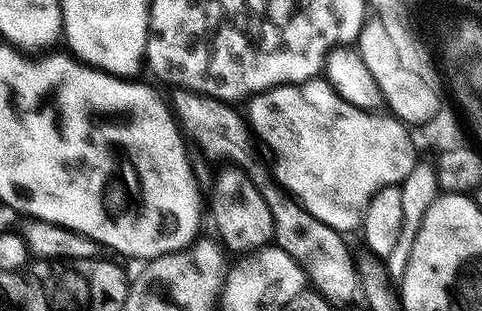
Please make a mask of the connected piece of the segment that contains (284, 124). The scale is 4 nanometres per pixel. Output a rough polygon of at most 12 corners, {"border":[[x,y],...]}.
{"border":[[327,78],[247,100],[272,179],[341,233],[400,178],[400,128]]}

